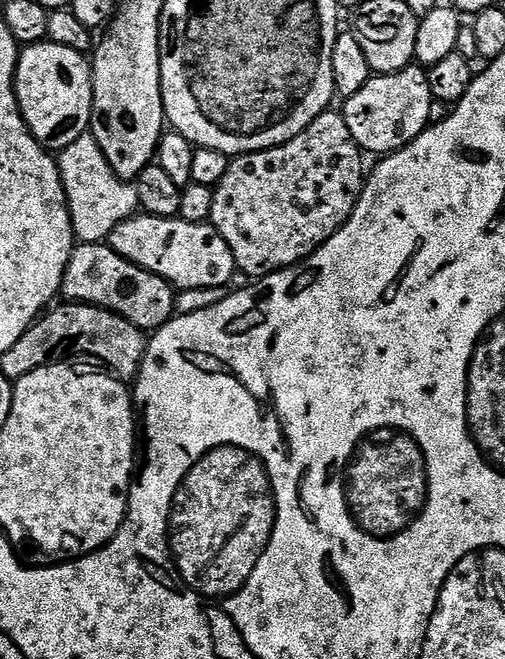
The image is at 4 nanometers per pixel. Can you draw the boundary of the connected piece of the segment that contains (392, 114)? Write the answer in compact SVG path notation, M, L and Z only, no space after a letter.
M409 66L401 72L391 72L385 76L373 75L366 86L358 90L358 94L347 97L343 104L342 115L346 126L350 126L354 142L365 153L397 152L398 149L413 144L433 119L434 101L428 73L420 66Z

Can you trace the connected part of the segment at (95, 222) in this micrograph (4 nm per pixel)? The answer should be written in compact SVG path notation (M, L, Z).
M90 134L70 142L58 153L60 181L68 199L68 209L72 215L72 235L81 244L98 244L107 241L108 236L123 220L137 215L140 203L135 187L119 180Z

